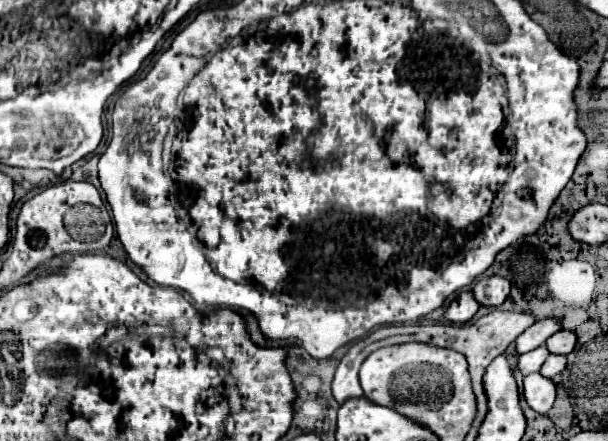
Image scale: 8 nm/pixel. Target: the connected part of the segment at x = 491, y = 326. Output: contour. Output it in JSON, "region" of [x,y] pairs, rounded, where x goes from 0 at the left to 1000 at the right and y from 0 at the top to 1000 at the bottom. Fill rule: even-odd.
{"region":[[[813,703],[799,717],[793,717],[786,730],[780,735],[760,735],[760,739],[688,739],[688,757],[668,762],[671,776],[711,776],[714,785],[730,785],[737,794],[750,794],[757,803],[763,803],[766,821],[770,821],[770,839],[773,839],[773,857],[776,857],[776,884],[780,898],[789,902],[799,898],[793,884],[793,848],[799,839],[799,830],[822,807],[868,739],[878,735],[875,712],[849,712],[849,707],[829,707],[829,703]],[[714,753],[714,757],[711,757]]]}

